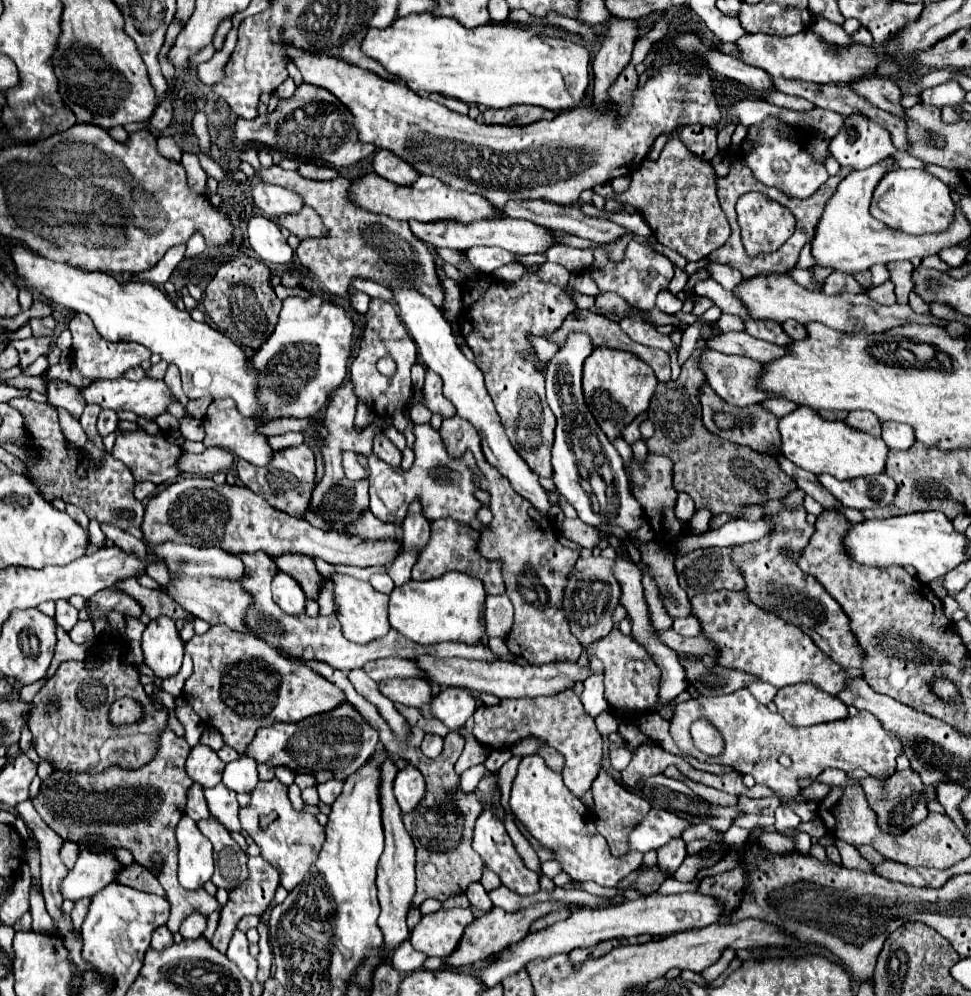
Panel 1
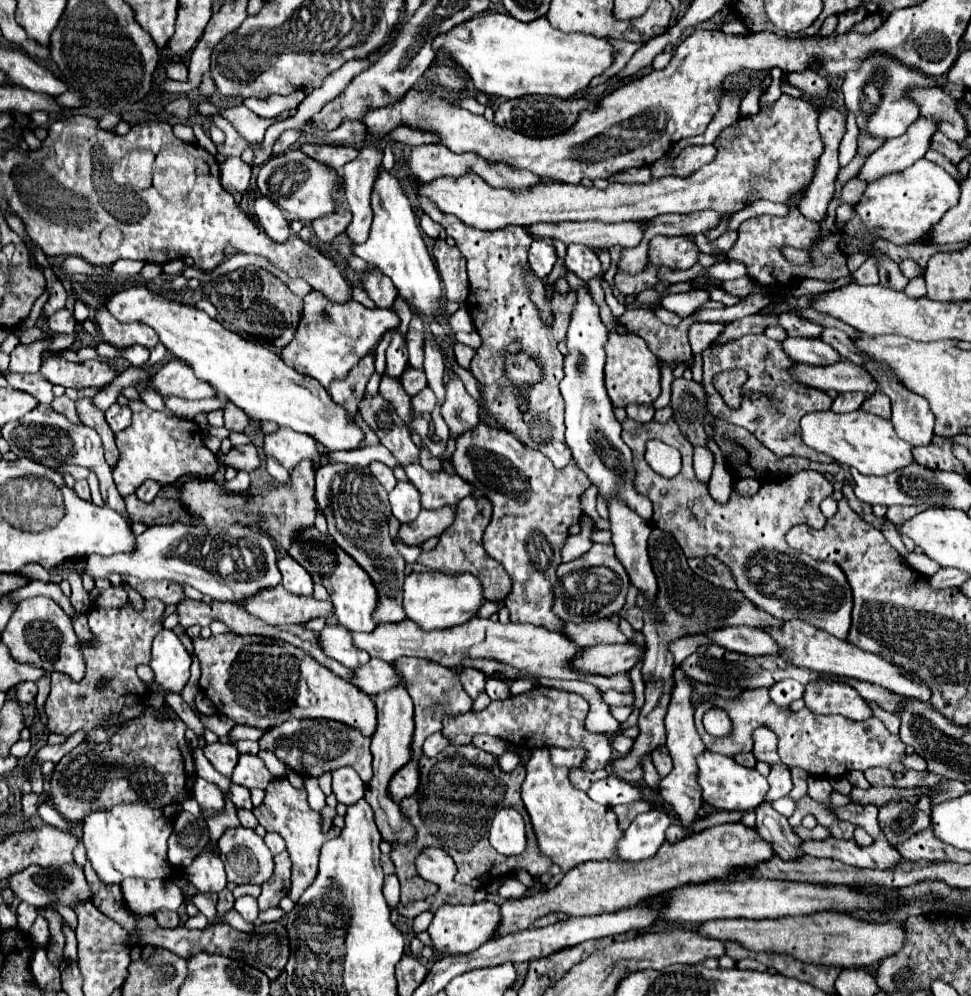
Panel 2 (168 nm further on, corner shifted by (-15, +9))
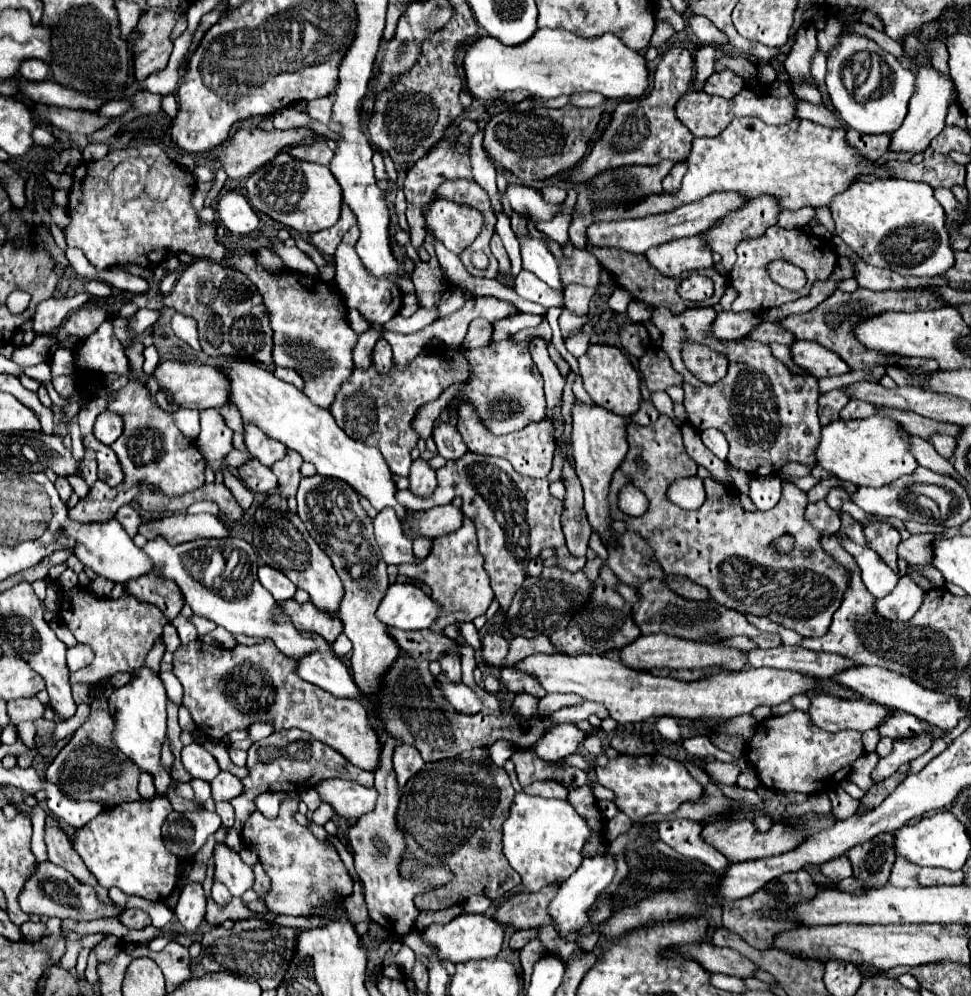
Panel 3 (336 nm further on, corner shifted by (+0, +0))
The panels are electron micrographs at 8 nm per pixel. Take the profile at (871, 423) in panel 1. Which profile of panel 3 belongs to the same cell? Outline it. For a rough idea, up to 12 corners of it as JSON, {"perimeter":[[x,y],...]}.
{"perimeter":[[854,399],[840,411],[840,419],[866,419],[872,403]]}

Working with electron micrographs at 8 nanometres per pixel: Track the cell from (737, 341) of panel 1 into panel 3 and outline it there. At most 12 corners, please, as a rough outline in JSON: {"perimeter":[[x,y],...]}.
{"perimeter":[[812,341],[790,347],[794,363],[816,379],[844,375],[850,367]]}

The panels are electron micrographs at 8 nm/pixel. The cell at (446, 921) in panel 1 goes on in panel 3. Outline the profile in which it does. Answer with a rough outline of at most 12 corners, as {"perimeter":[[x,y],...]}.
{"perimeter":[[462,913],[430,925],[422,937],[440,959],[496,957],[504,929],[490,917]]}

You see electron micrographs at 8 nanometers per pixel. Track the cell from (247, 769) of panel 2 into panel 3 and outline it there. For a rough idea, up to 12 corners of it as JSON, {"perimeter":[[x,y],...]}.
{"perimeter":[[222,771],[212,779],[214,801],[242,793],[242,781]]}

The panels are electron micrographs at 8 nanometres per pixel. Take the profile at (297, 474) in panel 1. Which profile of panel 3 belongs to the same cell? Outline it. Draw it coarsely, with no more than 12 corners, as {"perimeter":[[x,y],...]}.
{"perimeter":[[244,421],[244,445],[268,467],[286,453],[260,427]]}

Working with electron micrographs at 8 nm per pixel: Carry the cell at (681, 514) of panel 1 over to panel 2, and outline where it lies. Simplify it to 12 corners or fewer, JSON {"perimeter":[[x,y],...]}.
{"perimeter":[[695,448],[695,474],[709,484],[713,454],[707,448]]}

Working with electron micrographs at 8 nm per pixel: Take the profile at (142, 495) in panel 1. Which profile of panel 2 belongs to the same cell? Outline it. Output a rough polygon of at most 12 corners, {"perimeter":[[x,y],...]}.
{"perimeter":[[145,480],[137,488],[143,502],[151,502],[161,490],[155,480]]}

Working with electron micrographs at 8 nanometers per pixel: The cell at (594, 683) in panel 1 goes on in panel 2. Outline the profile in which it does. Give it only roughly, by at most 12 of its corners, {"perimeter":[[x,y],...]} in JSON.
{"perimeter":[[551,680],[541,684],[565,688],[591,704],[587,730],[619,734],[621,724],[613,718],[597,686],[581,680]]}

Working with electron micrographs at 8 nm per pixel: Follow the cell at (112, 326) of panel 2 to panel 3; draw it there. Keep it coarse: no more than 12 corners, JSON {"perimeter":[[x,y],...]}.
{"perimeter":[[140,309],[130,323],[134,337],[160,319],[162,311]]}

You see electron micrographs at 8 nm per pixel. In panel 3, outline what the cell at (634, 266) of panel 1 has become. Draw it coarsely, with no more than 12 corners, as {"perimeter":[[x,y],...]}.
{"perimeter":[[704,235],[658,245],[646,257],[678,277],[712,267]]}

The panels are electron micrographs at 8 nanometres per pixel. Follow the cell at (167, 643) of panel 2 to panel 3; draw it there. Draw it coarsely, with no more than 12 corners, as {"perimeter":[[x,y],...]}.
{"perimeter":[[148,667],[114,689],[112,743],[166,795],[166,689]]}

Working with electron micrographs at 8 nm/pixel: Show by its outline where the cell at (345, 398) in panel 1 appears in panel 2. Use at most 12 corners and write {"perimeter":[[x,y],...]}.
{"perimeter":[[365,356],[329,396],[353,416],[373,376],[373,356]]}

